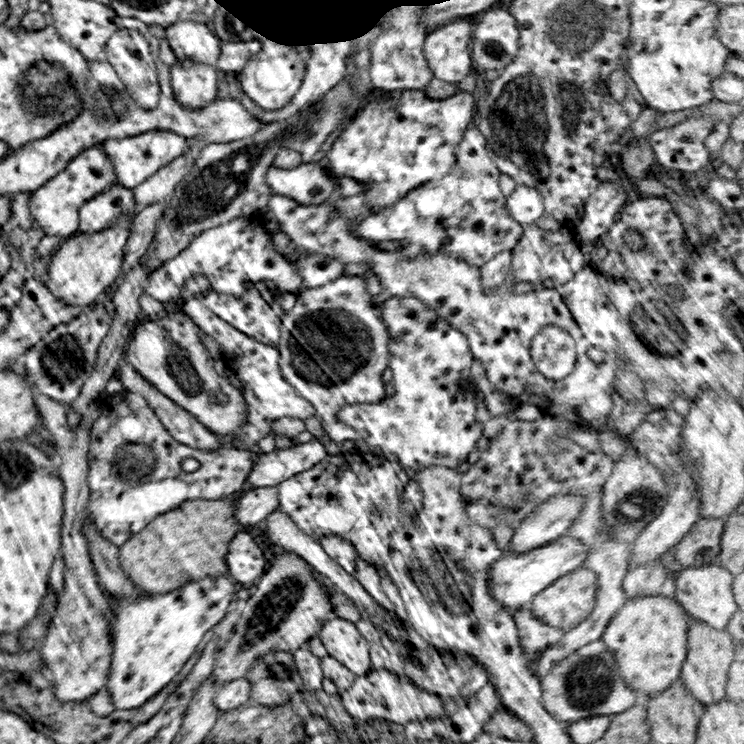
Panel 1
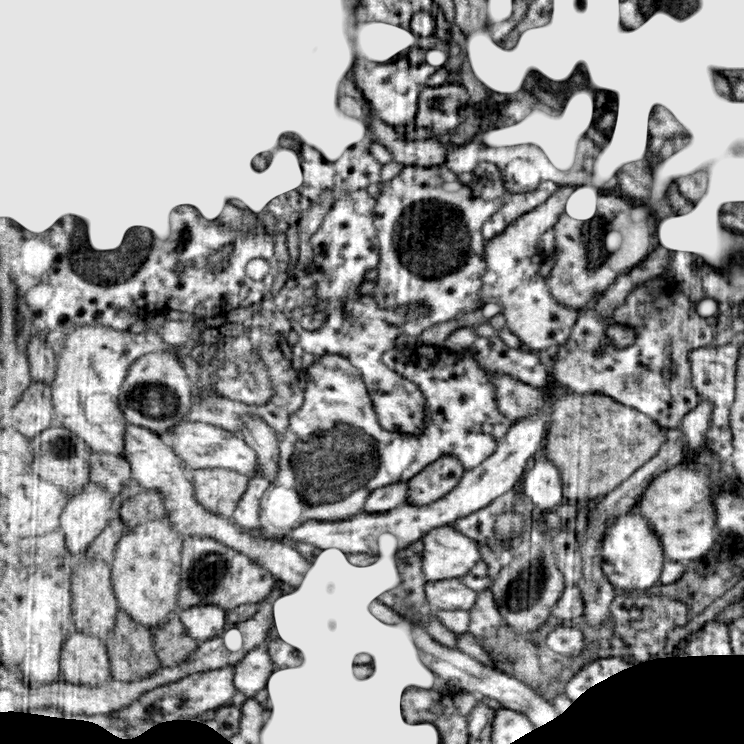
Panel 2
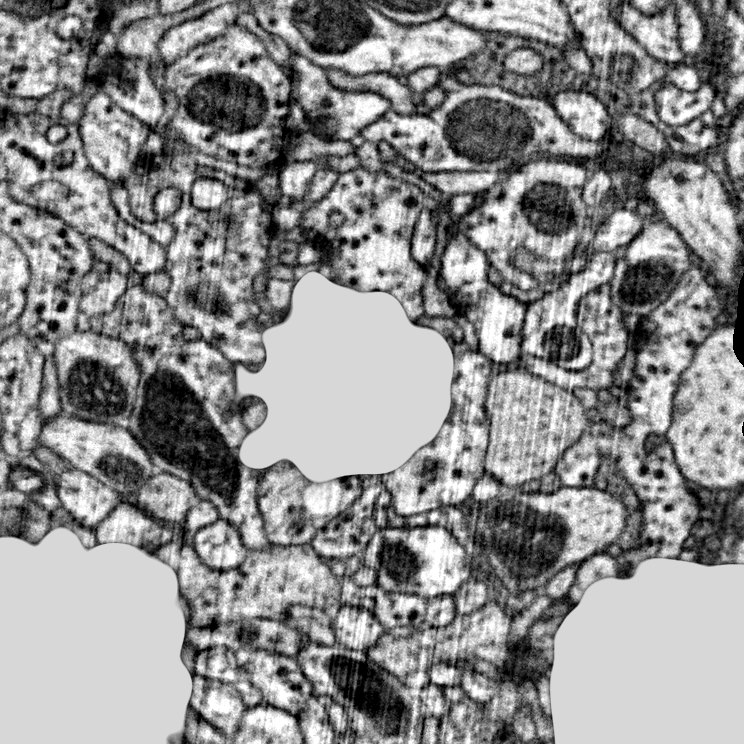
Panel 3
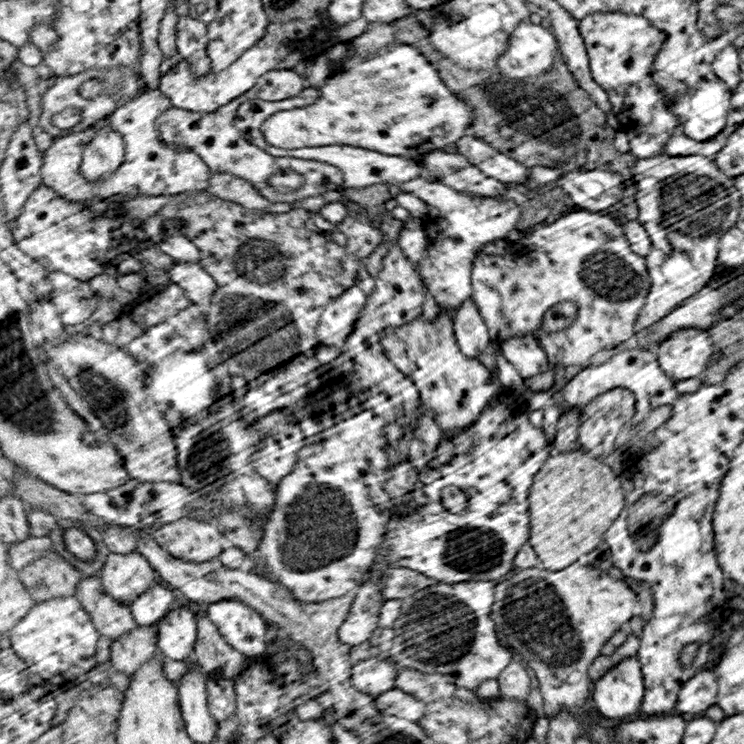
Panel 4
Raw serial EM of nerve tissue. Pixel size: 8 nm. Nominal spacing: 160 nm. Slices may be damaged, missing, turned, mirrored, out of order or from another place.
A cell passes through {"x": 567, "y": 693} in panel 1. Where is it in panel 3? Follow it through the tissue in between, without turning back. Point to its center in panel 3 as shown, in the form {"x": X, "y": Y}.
{"x": 273, "y": 580}

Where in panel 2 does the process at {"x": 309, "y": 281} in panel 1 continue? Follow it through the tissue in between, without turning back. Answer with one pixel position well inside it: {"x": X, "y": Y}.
{"x": 428, "y": 153}

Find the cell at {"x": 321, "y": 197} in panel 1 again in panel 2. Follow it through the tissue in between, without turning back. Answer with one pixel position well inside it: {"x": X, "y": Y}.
{"x": 681, "y": 1}

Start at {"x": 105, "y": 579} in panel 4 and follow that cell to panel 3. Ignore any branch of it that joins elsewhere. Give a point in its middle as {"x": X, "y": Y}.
{"x": 89, "y": 499}

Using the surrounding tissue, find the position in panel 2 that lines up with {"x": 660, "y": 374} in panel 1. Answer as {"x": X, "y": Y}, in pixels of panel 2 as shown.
{"x": 116, "y": 291}

